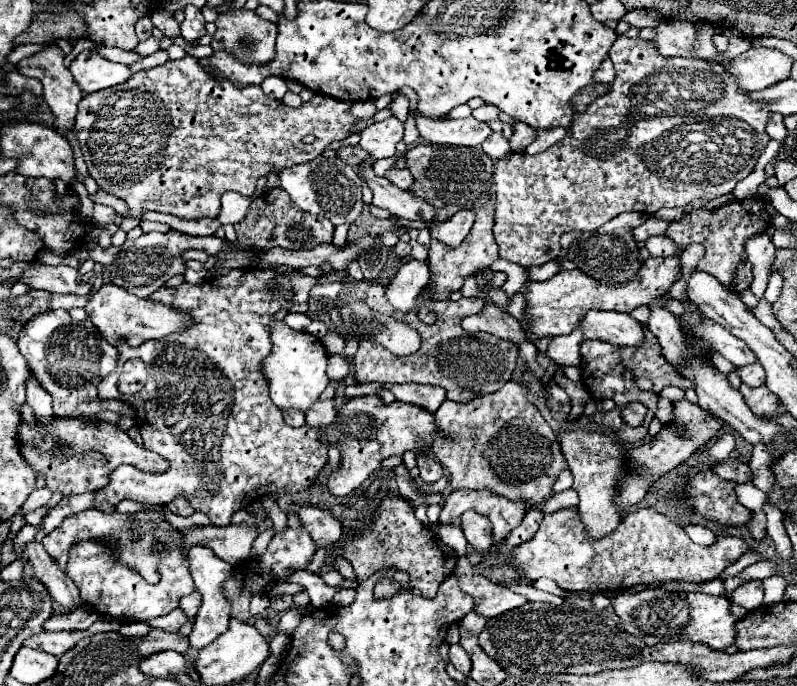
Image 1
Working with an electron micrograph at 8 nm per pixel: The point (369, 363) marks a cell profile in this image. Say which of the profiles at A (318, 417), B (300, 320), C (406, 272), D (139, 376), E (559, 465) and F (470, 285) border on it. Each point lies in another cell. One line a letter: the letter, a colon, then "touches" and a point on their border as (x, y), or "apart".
A: apart
B: apart
C: touches (393, 307)
D: apart
E: touches (478, 396)
F: touches (472, 296)

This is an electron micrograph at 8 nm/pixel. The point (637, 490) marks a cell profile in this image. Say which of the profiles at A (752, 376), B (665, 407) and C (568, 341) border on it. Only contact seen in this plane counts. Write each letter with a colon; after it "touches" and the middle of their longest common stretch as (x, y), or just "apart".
A: apart
B: touches (670, 416)
C: apart

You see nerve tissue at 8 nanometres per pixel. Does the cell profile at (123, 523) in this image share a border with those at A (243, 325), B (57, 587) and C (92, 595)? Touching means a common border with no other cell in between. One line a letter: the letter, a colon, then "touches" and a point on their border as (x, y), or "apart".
A: touches (100, 510)
B: touches (51, 557)
C: touches (112, 555)

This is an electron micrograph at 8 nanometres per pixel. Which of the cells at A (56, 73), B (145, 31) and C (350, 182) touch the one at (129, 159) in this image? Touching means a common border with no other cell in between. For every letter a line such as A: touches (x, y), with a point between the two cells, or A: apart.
A: touches (77, 113)
B: apart
C: touches (298, 163)

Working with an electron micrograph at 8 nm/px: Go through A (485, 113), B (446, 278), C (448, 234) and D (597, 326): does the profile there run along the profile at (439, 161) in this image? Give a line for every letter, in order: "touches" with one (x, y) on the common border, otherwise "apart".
A: apart
B: touches (485, 203)
C: touches (454, 214)
D: apart

